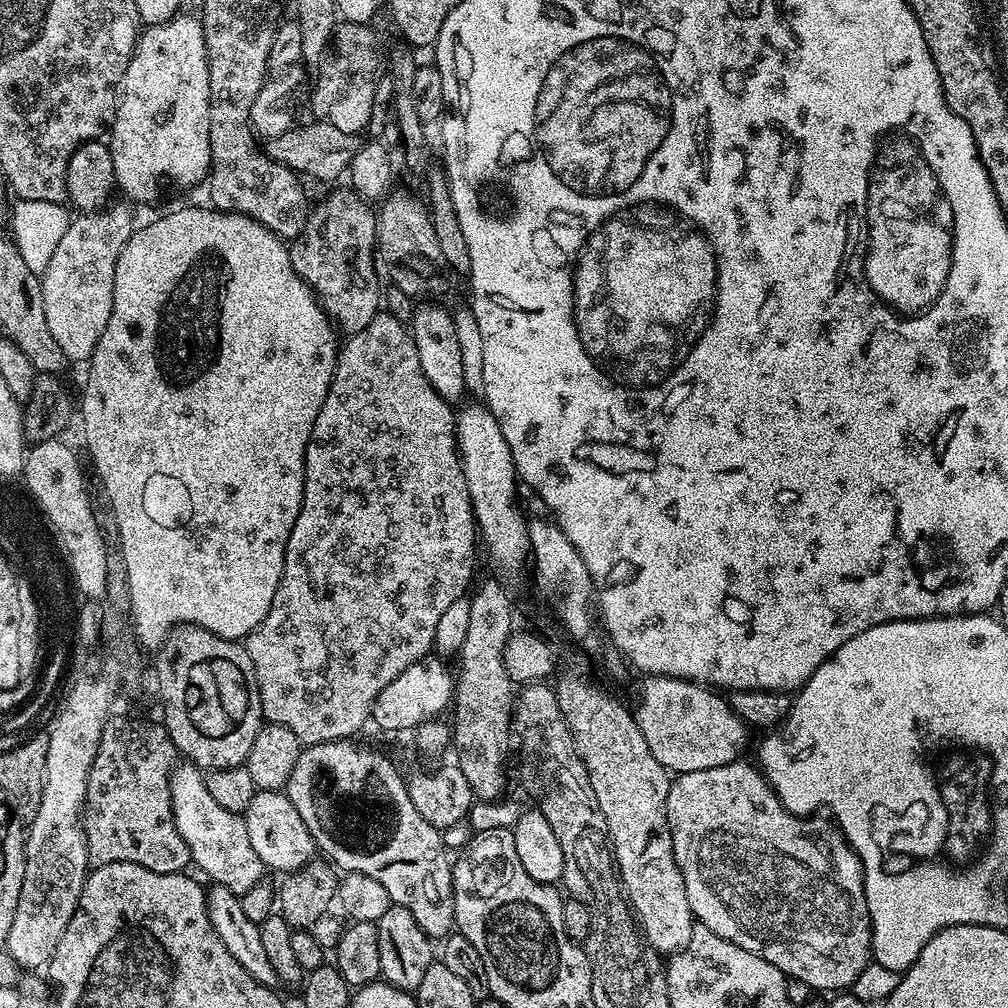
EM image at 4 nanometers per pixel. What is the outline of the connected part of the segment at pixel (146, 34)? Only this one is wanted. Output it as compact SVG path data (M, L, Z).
M177 14L171 20L162 20L158 24L149 24L139 33L136 41L136 49L132 51L130 62L126 66L126 74L120 79L118 93L120 101L116 104L116 117L112 120L112 140L110 147L114 158L114 174L116 175L116 185L120 190L124 190L129 196L129 201L137 200L140 204L148 204L151 200L156 200L160 196L160 183L169 180L172 184L181 184L188 188L191 184L196 184L207 177L212 166L212 151L210 150L210 70L208 69L208 59L206 58L206 38L204 37L204 25L199 19L192 16Z

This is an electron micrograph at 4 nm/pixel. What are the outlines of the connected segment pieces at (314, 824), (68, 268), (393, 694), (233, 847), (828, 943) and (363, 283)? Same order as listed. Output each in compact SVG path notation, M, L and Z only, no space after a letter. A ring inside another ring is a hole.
M349 738L307 745L301 751L298 762L294 762L294 770L290 770L287 796L313 836L317 849L337 869L367 874L369 878L382 882L392 903L410 910L410 914L414 914L414 922L422 926L428 937L443 938L453 931L456 919L452 893L453 861L450 856L448 860L450 852L444 845L441 829L430 826L430 822L418 814L405 777L400 777L391 758L383 756L376 748L367 748L356 742Z
M109 203L94 212L77 215L62 234L58 246L50 258L50 266L42 273L42 302L46 306L46 326L54 334L62 354L69 361L87 361L98 346L106 322L110 322L110 310L114 306L114 266L118 266L118 254L134 231L129 205Z
M425 658L414 662L378 698L372 707L370 717L371 723L377 724L384 732L404 732L415 730L428 721L435 721L441 714L439 712L449 711L454 700L454 676L448 673L448 668L440 660Z
M180 762L173 767L172 817L178 826L178 834L182 834L186 846L190 850L192 855L191 863L193 865L197 864L209 876L209 881L212 884L226 886L226 890L230 890L234 895L242 897L248 890L265 879L266 867L262 859L257 855L257 851L253 849L253 844L250 843L243 815L226 810L226 806L218 806L218 802L214 802L210 790L206 790L204 777L205 773L191 762Z
M744 763L714 766L714 770L679 773L672 780L670 794L666 798L668 829L672 835L674 858L678 862L678 870L682 870L682 882L686 882L686 898L690 902L693 917L703 927L714 930L714 934L718 934L718 938L726 938L730 942L734 942L734 946L742 946L742 950L750 950L750 954L758 954L762 958L766 958L766 962L778 966L778 970L782 970L785 977L806 982L806 986L810 986L813 990L832 994L837 990L851 989L856 983L858 974L862 974L862 970L872 960L872 923L868 917L866 894L864 893L864 867L861 866L856 851L844 841L843 834L839 828L834 826L831 819L805 818L786 810L780 805L776 791L770 787L759 767L755 763ZM776 852L780 855L781 862L792 864L792 868L796 872L776 872Z
M356 191L332 192L309 211L304 231L288 250L294 270L312 287L329 320L344 334L362 330L382 308L382 283L376 273L377 213L372 208Z

